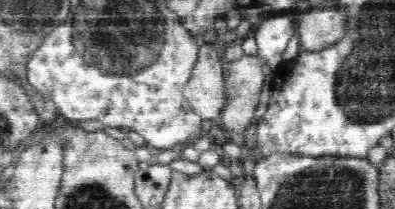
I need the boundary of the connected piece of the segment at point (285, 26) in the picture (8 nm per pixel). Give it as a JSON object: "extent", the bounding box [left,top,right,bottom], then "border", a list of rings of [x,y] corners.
{"extent":[253,16,297,70],"border":[[[275,16],[255,27],[253,36],[257,40],[258,57],[275,70],[282,66],[282,54],[293,36],[296,35],[297,22],[289,16]]]}

